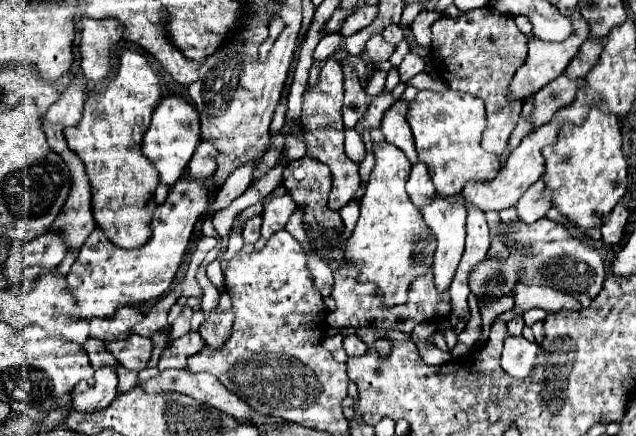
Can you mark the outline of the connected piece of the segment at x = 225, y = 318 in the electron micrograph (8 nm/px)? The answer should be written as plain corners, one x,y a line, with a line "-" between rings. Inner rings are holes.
221,311
221,313
209,313
203,325
199,327
199,335
209,347
221,347
223,341
231,335
233,325
233,311

